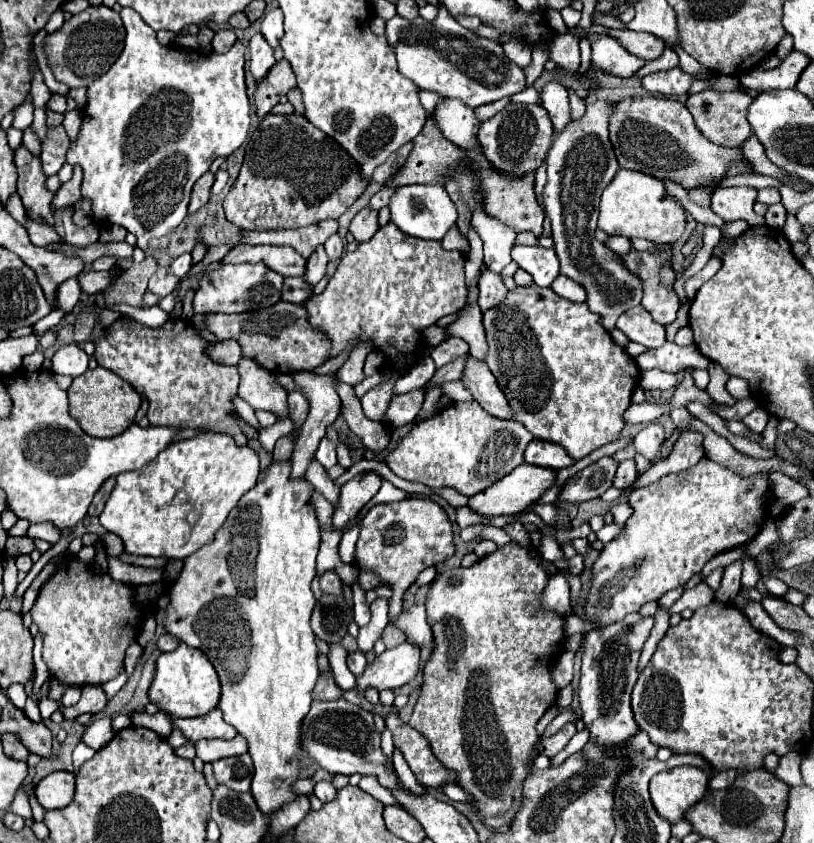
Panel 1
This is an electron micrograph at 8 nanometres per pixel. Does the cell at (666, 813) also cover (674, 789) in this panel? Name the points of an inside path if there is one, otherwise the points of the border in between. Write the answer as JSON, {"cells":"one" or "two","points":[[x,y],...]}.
{"cells":"one","points":[[674,801]]}

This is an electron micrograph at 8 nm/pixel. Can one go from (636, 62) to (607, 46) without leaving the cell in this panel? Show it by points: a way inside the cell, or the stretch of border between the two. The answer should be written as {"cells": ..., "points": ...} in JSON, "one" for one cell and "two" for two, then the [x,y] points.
{"cells":"one","points":[[620,60]]}

